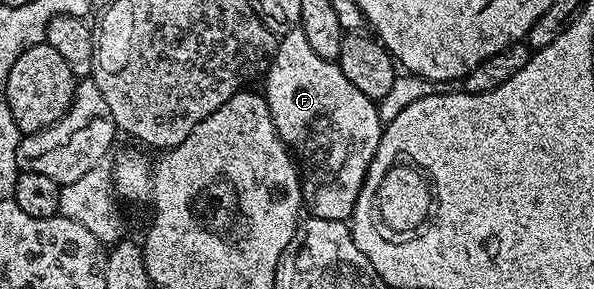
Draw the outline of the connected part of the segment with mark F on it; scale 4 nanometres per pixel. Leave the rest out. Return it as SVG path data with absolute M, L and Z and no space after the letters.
M300 28L278 38L275 56L265 70L266 77L265 96L275 134L281 138L297 162L303 183L303 204L306 212L317 219L350 222L357 195L369 171L369 163L373 163L373 155L377 155L377 147L381 143L385 122L379 117L378 104L361 95L361 91L357 91L357 87L353 87L353 83L345 79L336 62L321 59L321 55L317 55L317 51L309 47L309 39L305 39Z

